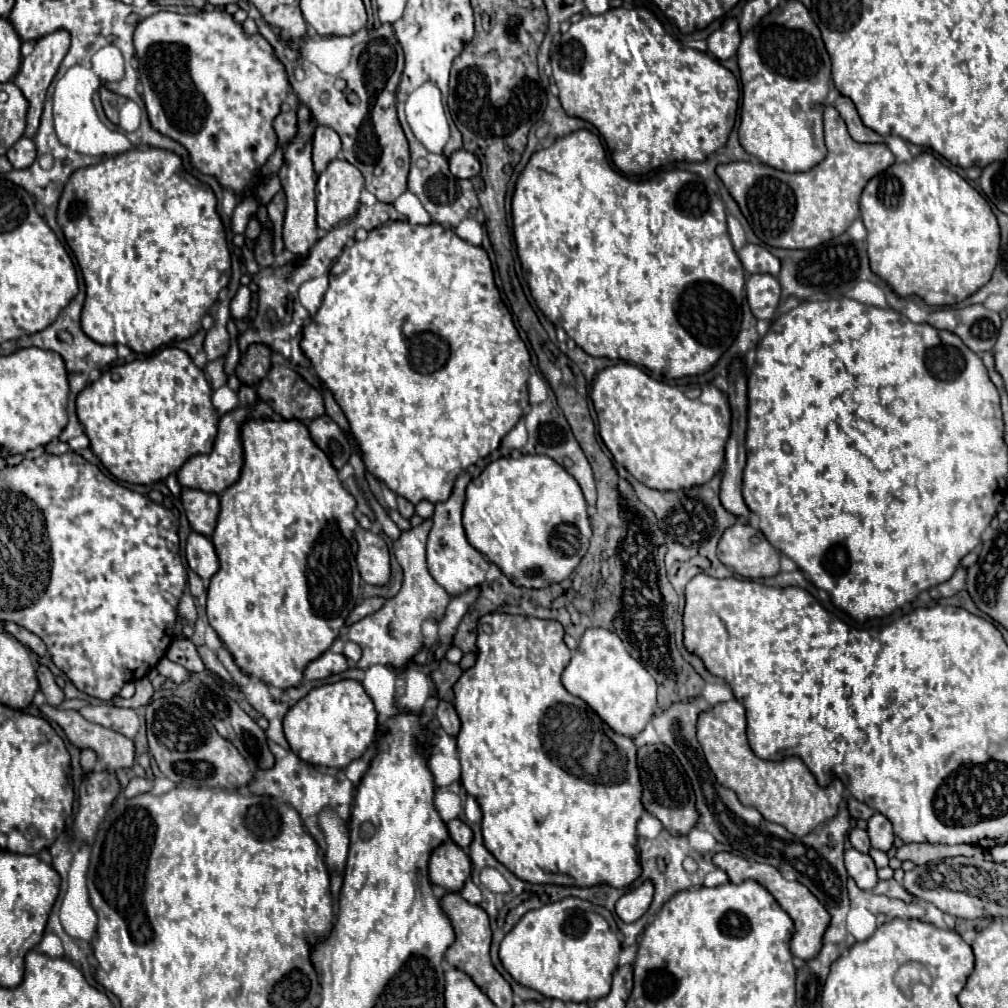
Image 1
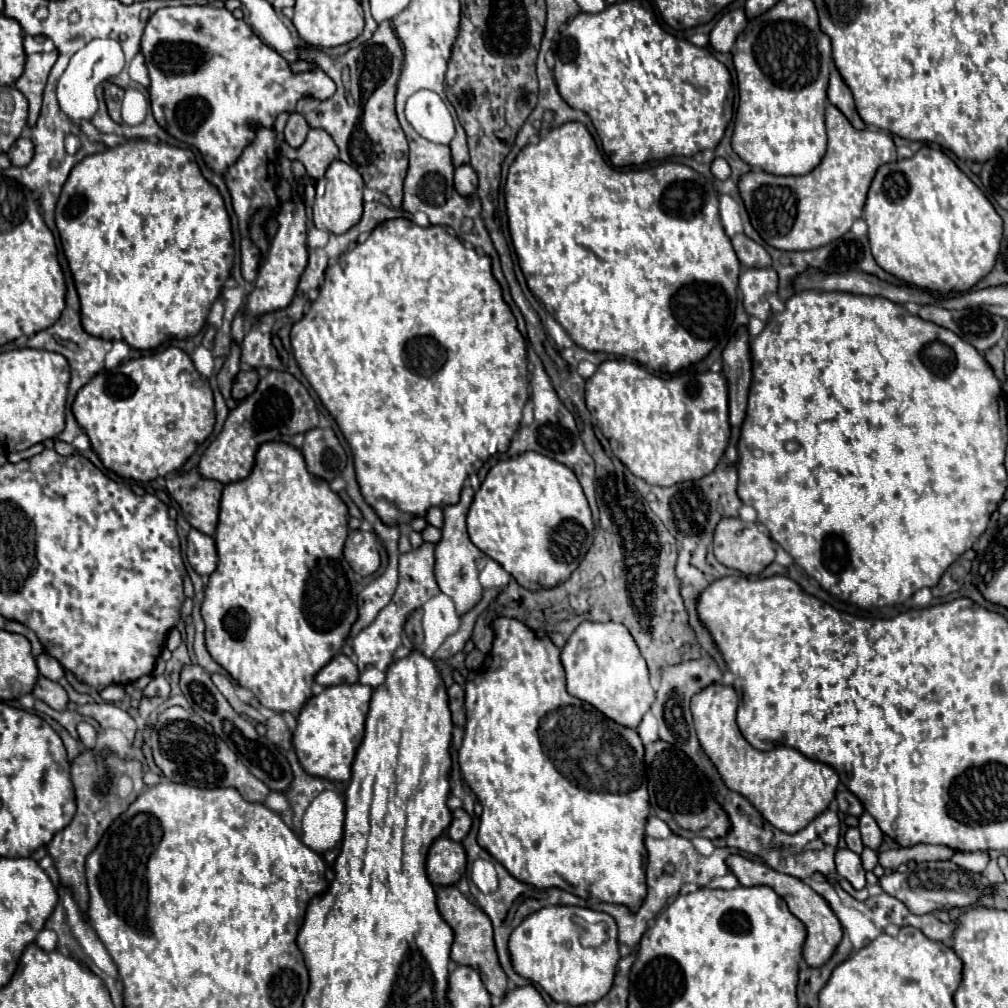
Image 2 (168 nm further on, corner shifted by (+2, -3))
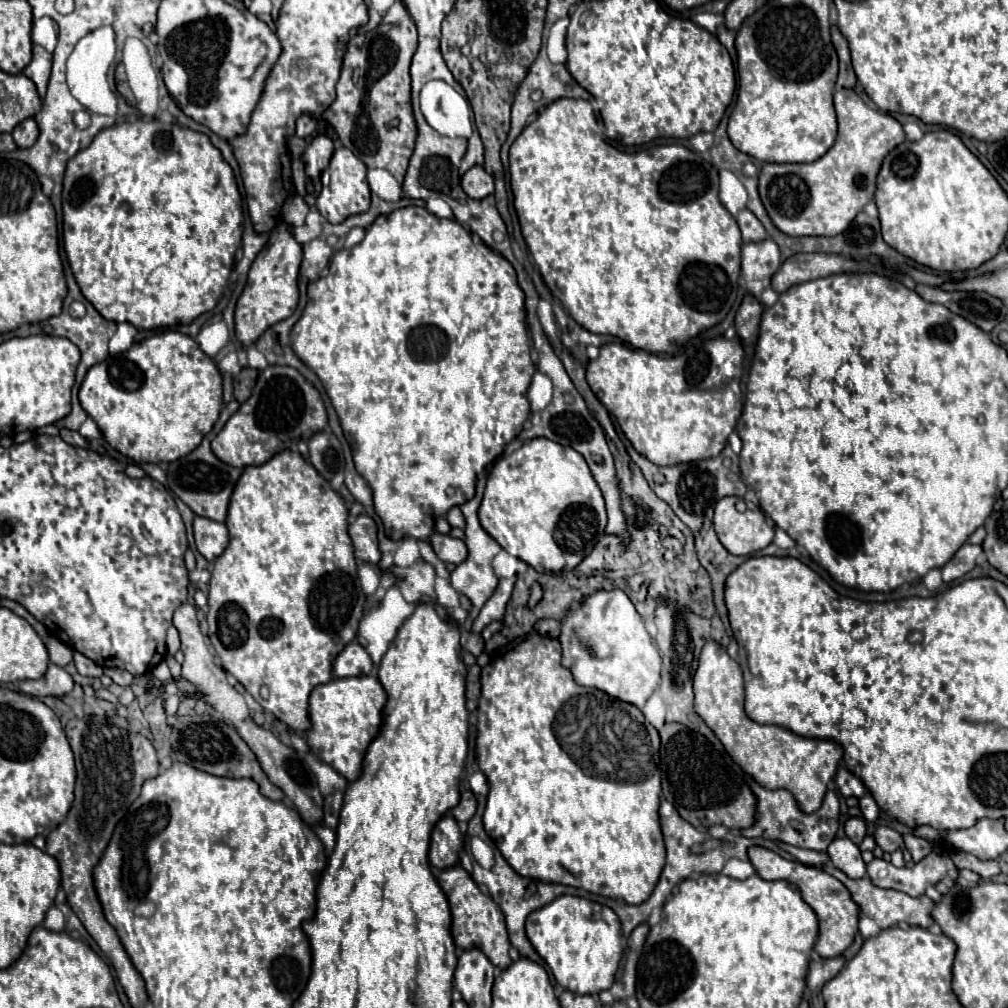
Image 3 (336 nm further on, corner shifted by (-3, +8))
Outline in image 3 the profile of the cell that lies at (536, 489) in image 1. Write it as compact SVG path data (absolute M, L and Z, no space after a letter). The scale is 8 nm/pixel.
M537 437L495 463L479 507L479 523L509 555L519 557L537 573L559 573L571 571L589 555L599 535L605 531L607 515L603 495L585 459L571 447Z

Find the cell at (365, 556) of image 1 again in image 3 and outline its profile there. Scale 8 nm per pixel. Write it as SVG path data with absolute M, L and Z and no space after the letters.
M359 515L349 525L349 537L353 541L355 557L363 563L377 565L381 559L381 549L377 541L377 525L369 515Z

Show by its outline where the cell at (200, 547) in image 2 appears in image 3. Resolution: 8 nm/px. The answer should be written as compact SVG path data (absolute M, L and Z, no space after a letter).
M195 517L193 533L195 533L195 547L207 561L215 561L229 543L225 523L217 523L207 517Z

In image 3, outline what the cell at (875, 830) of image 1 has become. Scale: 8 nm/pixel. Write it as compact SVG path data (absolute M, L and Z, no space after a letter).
M869 793L859 801L859 809L861 809L863 817L865 817L869 823L875 823L875 821L877 821L877 817L879 817L879 807L877 807L875 799L873 799Z

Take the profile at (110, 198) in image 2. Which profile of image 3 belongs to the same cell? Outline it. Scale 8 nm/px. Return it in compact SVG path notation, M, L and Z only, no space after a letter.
M137 119L133 123L113 125L97 133L93 143L87 149L81 149L71 161L65 171L63 181L63 243L65 253L71 265L71 271L81 287L85 299L109 321L113 323L131 323L137 329L159 329L159 327L175 327L175 325L189 325L199 315L211 311L223 289L227 285L229 273L233 269L235 253L241 247L241 233L243 233L243 201L239 195L237 181L233 177L231 167L221 159L221 153L211 145L209 137L177 123L161 123L157 119Z

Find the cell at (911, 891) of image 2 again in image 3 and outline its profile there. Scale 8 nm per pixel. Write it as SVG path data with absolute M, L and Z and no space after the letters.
M931 851L913 867L895 867L891 861L873 859L867 865L873 885L883 889L897 889L911 897L921 897L927 887L937 885L945 877L959 881L959 869L945 851Z

